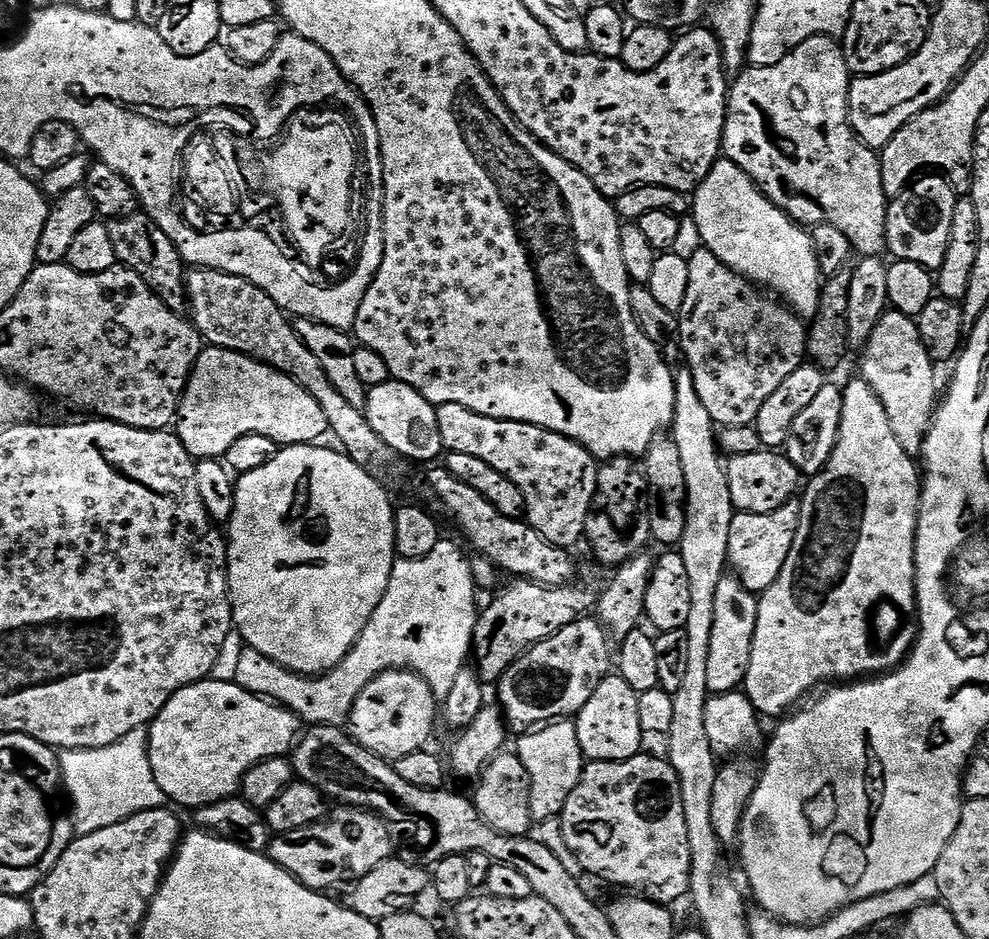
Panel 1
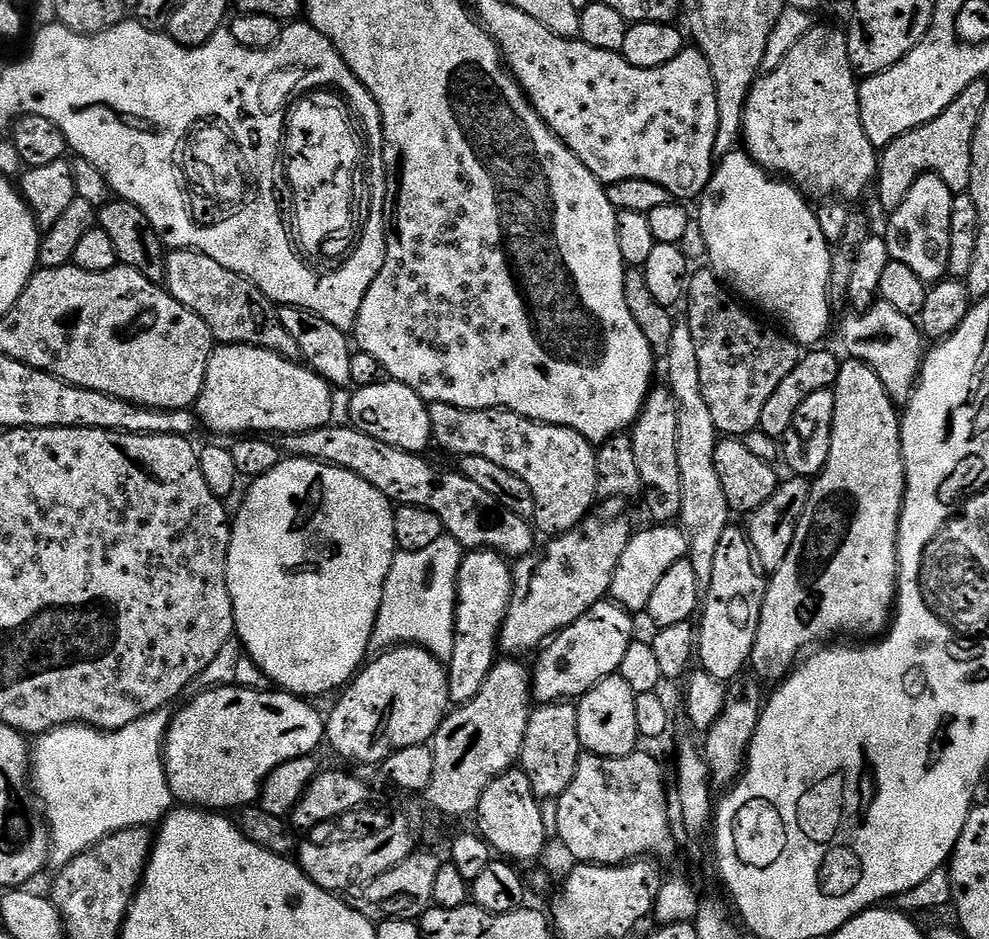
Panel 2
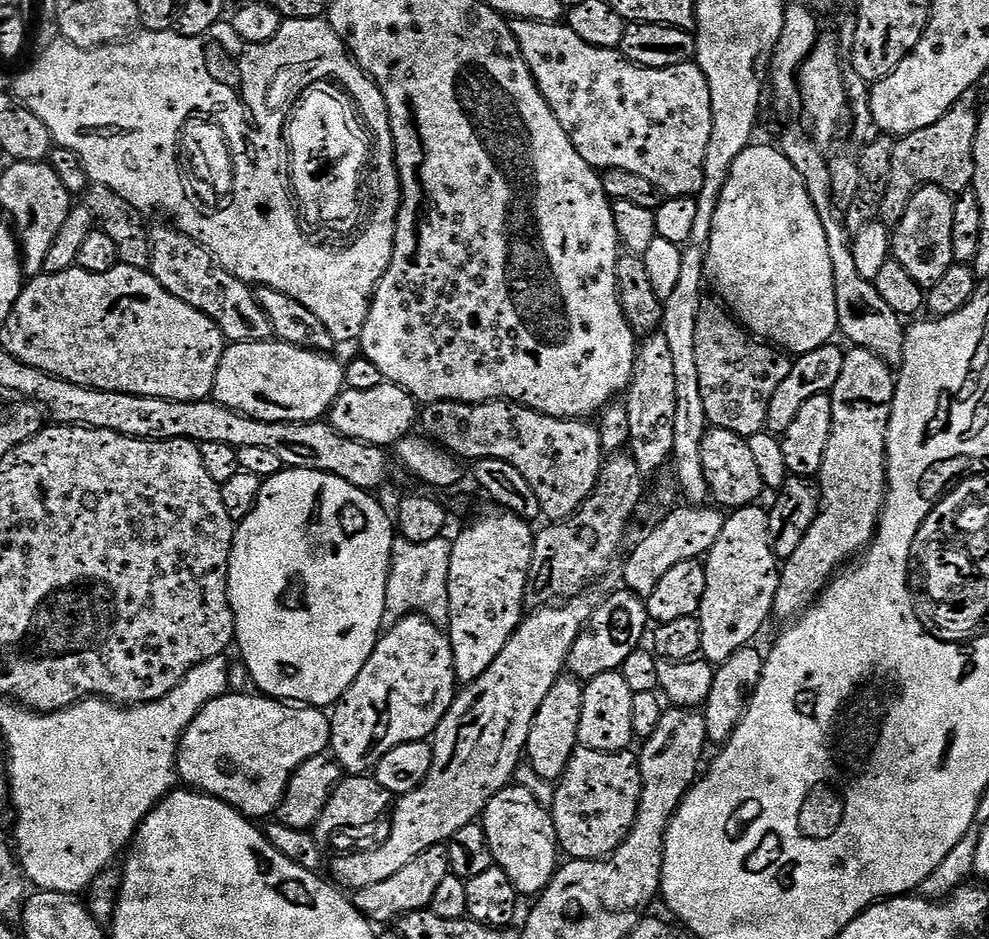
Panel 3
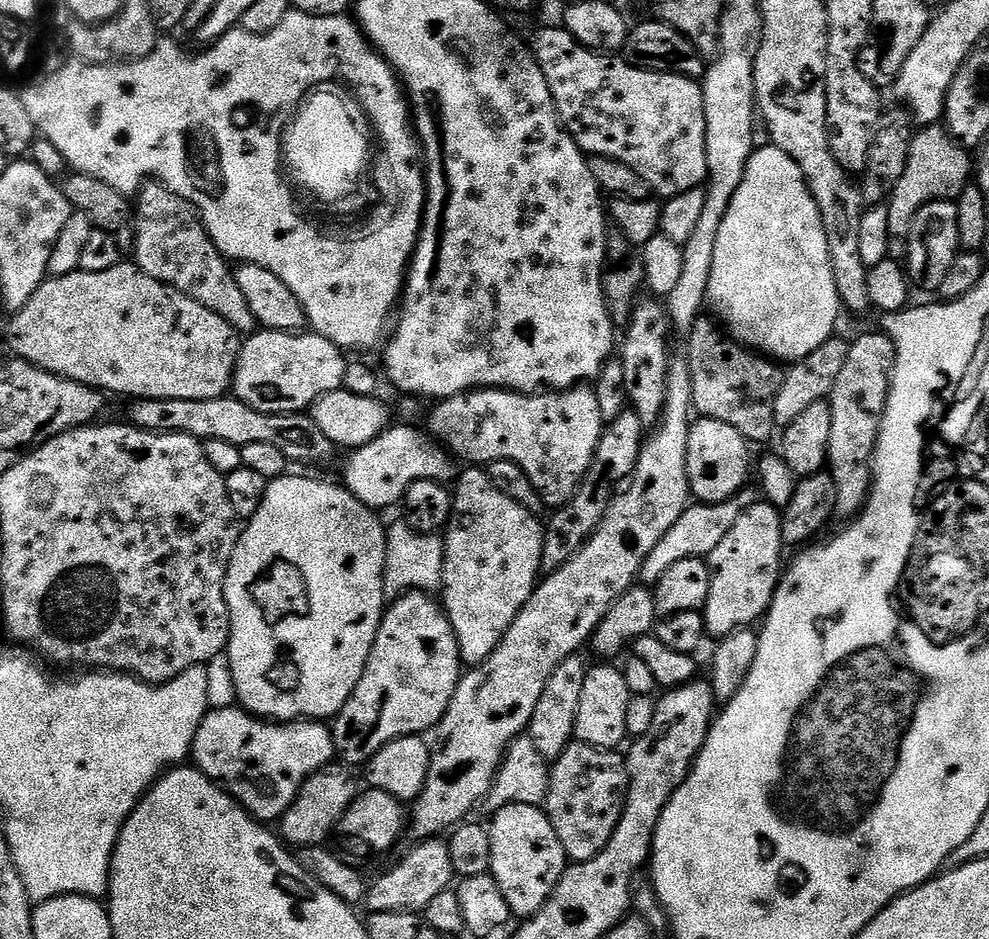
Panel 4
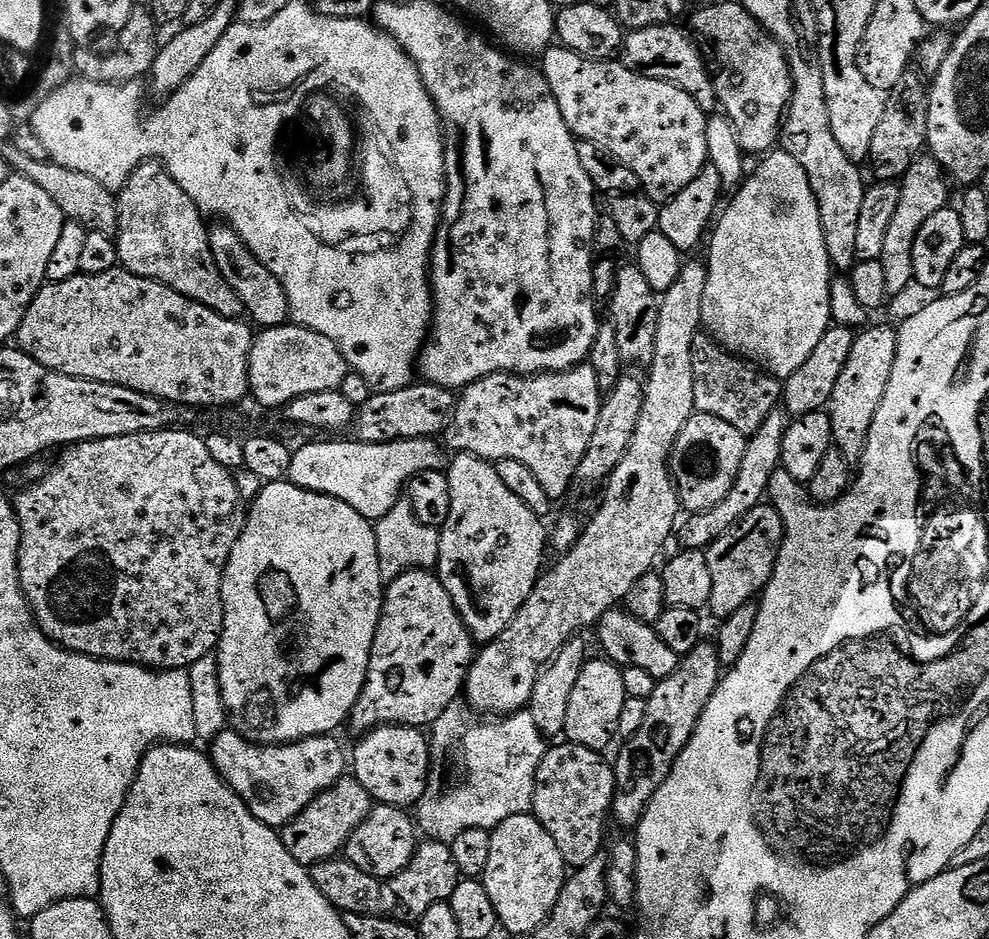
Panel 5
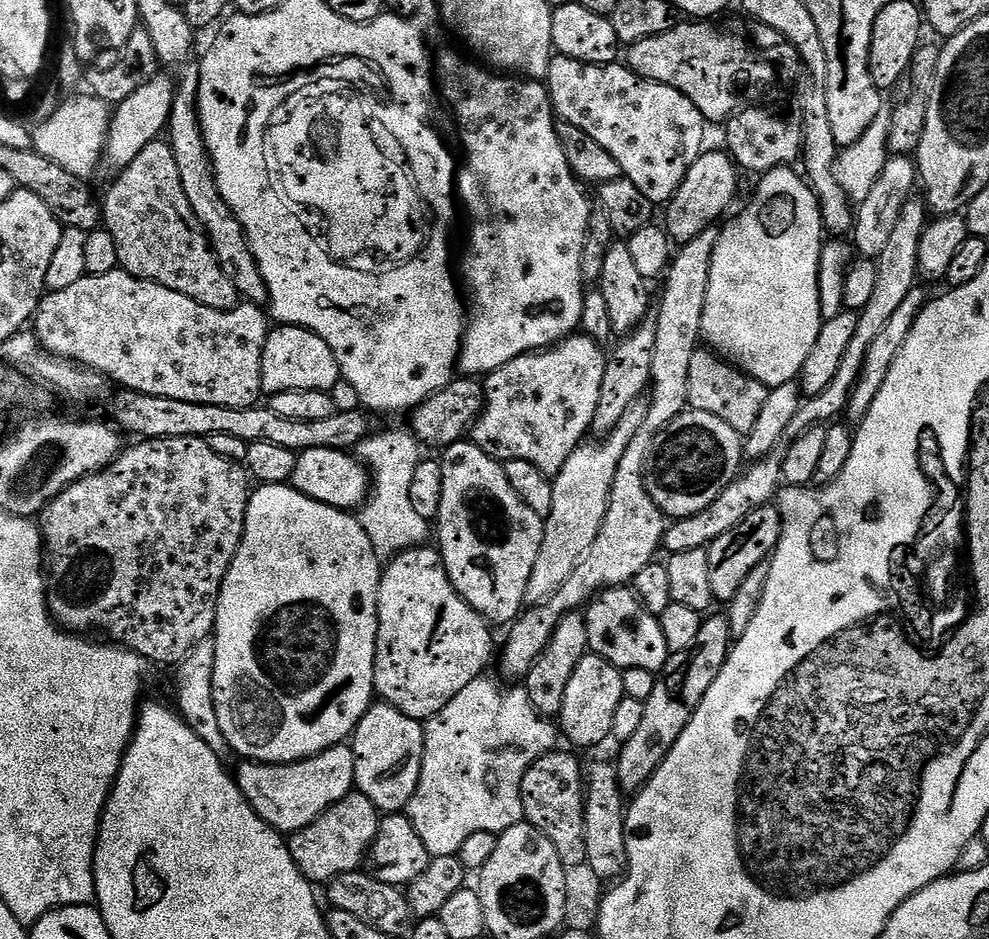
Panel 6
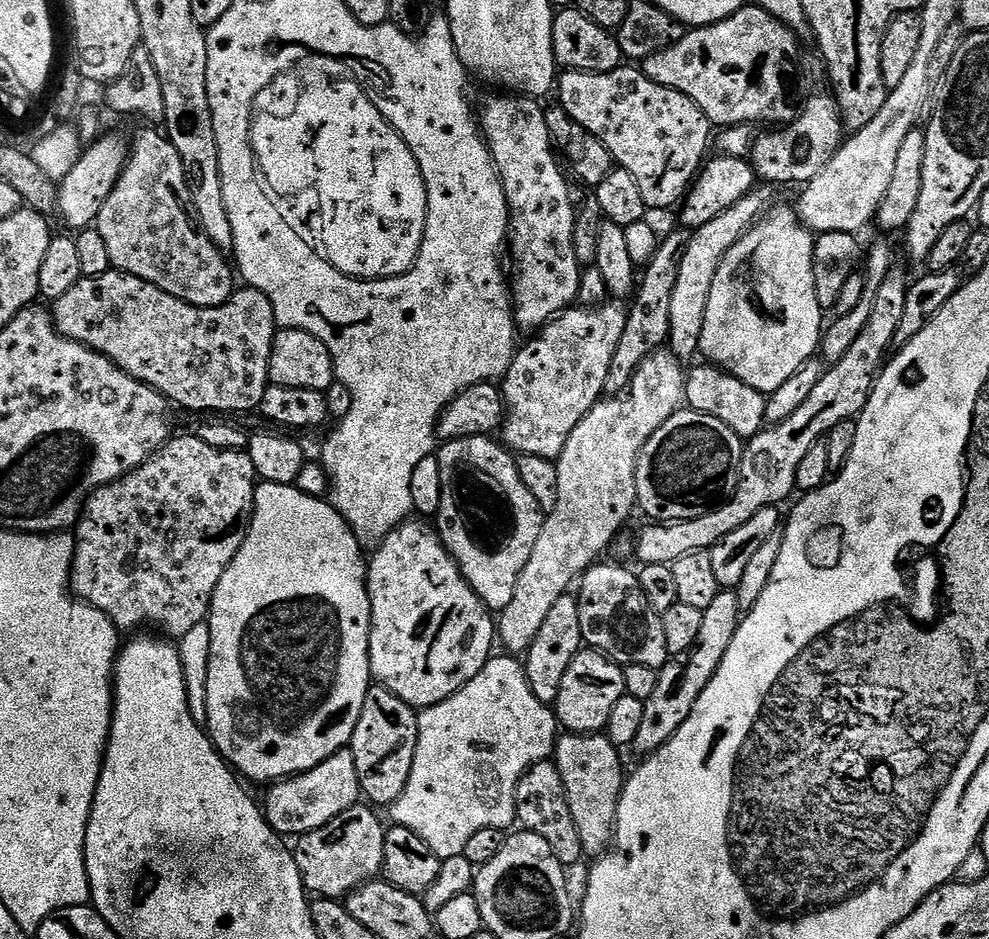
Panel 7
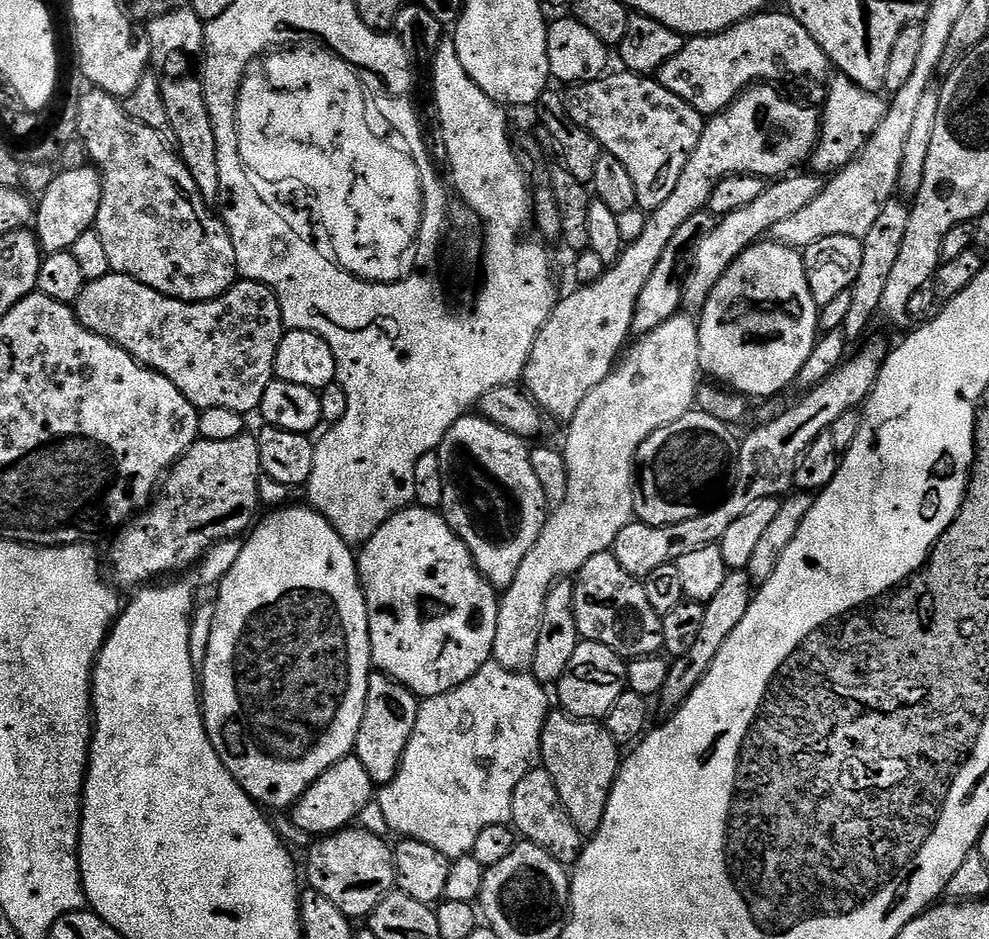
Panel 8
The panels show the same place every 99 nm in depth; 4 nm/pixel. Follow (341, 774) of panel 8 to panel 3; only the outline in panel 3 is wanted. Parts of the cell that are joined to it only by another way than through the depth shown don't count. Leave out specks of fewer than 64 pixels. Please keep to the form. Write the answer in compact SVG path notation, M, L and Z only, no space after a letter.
M232 692L214 698L205 708L200 711L194 718L194 722L190 722L190 726L182 734L180 739L180 749L176 755L176 775L181 781L184 780L189 789L204 793L205 796L213 796L222 802L226 802L234 810L238 810L243 816L248 817L253 822L260 822L263 816L268 818L275 817L276 811L280 809L280 803L286 792L286 786L290 782L292 772L298 766L302 766L302 762L306 762L315 756L325 755L329 751L332 743L332 722L327 711L318 708L309 708L307 706L297 706L292 702L283 700L274 700L270 696L263 694L245 694L243 692Z

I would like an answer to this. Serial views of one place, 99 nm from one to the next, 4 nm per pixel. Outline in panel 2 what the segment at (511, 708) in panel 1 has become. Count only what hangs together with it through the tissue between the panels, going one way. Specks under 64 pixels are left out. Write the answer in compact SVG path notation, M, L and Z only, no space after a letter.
M605 598L590 606L590 610L586 610L578 622L556 633L535 657L536 668L534 664L531 669L533 701L537 705L572 702L598 686L598 682L617 675L622 666L622 657L626 655L626 650L630 650L634 639L632 620L633 613Z

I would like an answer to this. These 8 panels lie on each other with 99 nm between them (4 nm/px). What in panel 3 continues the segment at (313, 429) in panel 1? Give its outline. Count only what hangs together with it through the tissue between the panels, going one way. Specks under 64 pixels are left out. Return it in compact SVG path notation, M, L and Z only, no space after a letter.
M275 339L245 344L229 343L218 366L218 378L214 378L211 399L243 416L253 416L266 422L310 422L327 417L332 403L344 391L344 364L331 360L331 355L311 352L293 344L282 344Z

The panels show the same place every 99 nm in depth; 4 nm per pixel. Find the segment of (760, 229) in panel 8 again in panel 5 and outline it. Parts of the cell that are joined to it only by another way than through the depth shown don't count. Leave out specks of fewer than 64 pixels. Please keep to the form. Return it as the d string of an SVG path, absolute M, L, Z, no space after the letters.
M689 259L678 282L674 282L674 286L670 286L670 290L660 296L658 334L654 338L652 362L646 368L648 376L646 375L644 385L642 415L638 417L638 430L634 430L630 450L626 450L626 458L618 462L618 466L608 477L603 489L604 501L593 514L592 521L583 525L576 545L563 553L553 568L551 565L541 575L530 598L526 598L522 610L518 610L514 622L510 622L510 626L506 626L506 630L502 630L498 638L483 645L473 659L466 681L466 703L473 713L499 718L525 711L530 702L530 694L534 694L534 682L538 682L540 673L548 667L558 650L562 650L562 646L566 646L566 642L579 633L576 632L579 628L591 629L608 611L615 609L630 594L634 582L638 582L638 578L657 567L656 559L659 558L664 543L671 538L675 528L677 531L676 515L681 515L682 509L680 499L676 497L672 473L668 470L668 457L672 455L676 436L682 434L682 426L686 426L686 422L690 422L696 412L692 347L694 338L702 332L702 294L706 294L707 277L707 263L703 259Z

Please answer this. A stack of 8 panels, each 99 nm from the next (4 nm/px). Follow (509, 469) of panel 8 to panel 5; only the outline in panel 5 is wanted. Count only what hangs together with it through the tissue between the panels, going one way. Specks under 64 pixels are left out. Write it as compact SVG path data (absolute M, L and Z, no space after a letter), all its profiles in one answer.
M462 452L451 457L446 471L450 482L450 518L446 518L440 529L440 557L435 571L473 641L483 646L498 638L498 634L514 622L518 610L522 610L526 598L530 598L546 568L544 551L550 548L550 532L547 527L544 529L545 521L536 516L530 506L523 504L503 484L502 478L498 478L495 463Z

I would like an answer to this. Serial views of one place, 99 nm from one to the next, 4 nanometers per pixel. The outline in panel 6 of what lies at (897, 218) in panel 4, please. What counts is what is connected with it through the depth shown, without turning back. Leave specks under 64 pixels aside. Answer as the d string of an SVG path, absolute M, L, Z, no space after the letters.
M913 198L906 202L906 206L902 208L902 214L898 216L894 231L888 239L886 250L882 250L882 254L875 257L878 266L878 283L874 289L874 295L859 312L858 331L855 332L854 339L850 342L849 349L846 350L846 358L842 358L842 366L838 370L838 374L834 376L834 382L830 382L830 386L822 394L803 401L799 419L805 420L805 425L816 426L821 422L835 421L845 415L848 400L858 382L862 366L866 362L870 344L874 342L874 338L878 338L882 326L886 326L886 322L890 322L894 310L898 310L898 306L902 306L906 294L910 294L910 290L917 287L920 276L918 242L922 242L924 227L930 222L929 209L926 207L925 201L919 199Z

